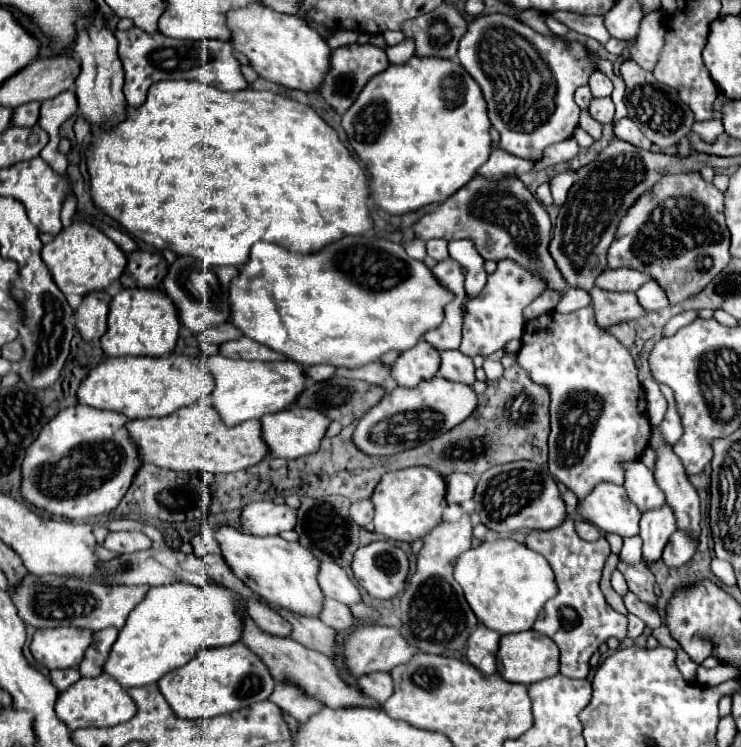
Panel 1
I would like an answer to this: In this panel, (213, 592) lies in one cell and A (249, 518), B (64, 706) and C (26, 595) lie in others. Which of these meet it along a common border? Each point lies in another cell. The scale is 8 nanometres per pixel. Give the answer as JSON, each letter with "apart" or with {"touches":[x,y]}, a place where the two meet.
{"A":"apart","B":{"touches":[115,679]},"C":{"touches":[134,607]}}

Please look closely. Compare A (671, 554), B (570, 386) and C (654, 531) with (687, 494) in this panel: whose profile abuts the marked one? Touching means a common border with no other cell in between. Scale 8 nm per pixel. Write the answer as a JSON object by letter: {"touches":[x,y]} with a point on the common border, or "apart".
{"A":{"touches":[687,535]},"B":{"touches":[650,436]},"C":{"touches":[673,514]}}

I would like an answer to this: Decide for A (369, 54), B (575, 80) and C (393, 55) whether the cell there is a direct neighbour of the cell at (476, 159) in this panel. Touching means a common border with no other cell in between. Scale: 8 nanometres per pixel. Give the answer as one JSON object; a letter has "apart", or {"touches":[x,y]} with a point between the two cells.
{"A":{"touches":[362,89]},"B":{"touches":[479,87]},"C":{"touches":[403,63]}}

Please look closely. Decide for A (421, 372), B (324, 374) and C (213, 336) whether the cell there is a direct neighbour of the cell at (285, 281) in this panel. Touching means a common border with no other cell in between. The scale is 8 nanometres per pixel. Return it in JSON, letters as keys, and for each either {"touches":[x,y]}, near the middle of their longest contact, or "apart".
{"A":{"touches":[410,347]},"B":{"touches":[321,364]},"C":{"touches":[236,327]}}

